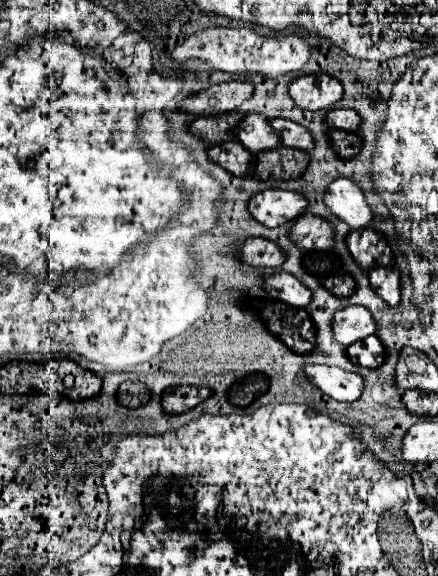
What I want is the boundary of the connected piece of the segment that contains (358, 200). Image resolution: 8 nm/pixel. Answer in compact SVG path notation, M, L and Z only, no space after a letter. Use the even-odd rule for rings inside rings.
M349 178L333 180L323 200L327 210L331 210L339 220L349 224L351 228L365 228L373 218L373 212L367 206L361 188Z

